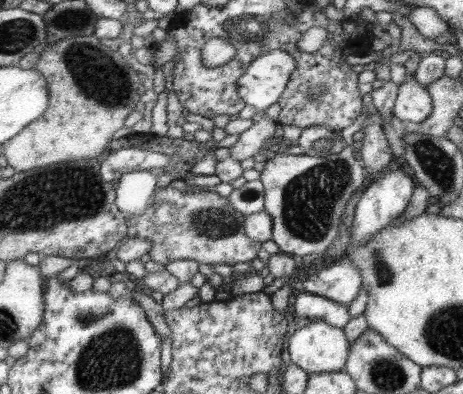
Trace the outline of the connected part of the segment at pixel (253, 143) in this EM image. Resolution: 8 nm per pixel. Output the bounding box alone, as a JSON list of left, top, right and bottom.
[229,117,279,162]

